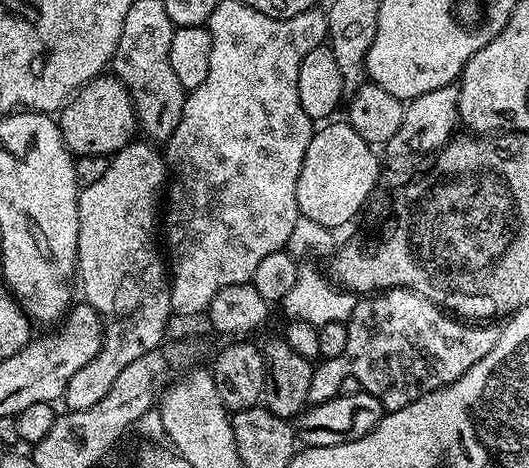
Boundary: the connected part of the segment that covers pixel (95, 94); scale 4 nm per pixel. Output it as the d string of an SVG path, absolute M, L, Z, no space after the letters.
M113 74L100 75L75 92L57 117L57 122L66 147L75 157L110 158L135 139L138 128L138 116L134 113L132 98Z

